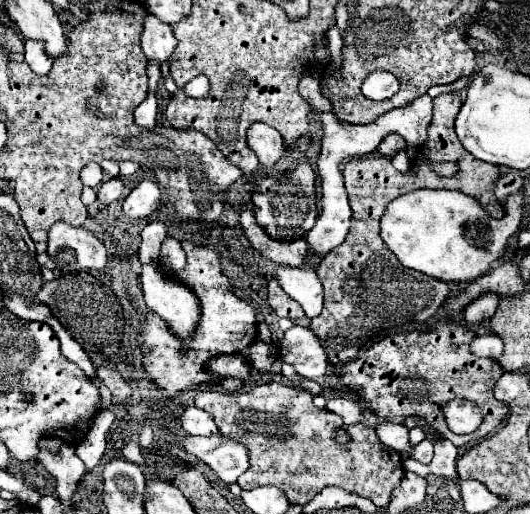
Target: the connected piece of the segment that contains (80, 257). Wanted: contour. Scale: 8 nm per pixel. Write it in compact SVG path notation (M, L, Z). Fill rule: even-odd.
M65 221L53 223L47 249L55 267L63 273L103 269L107 263L107 247L97 235L85 227L73 227Z

